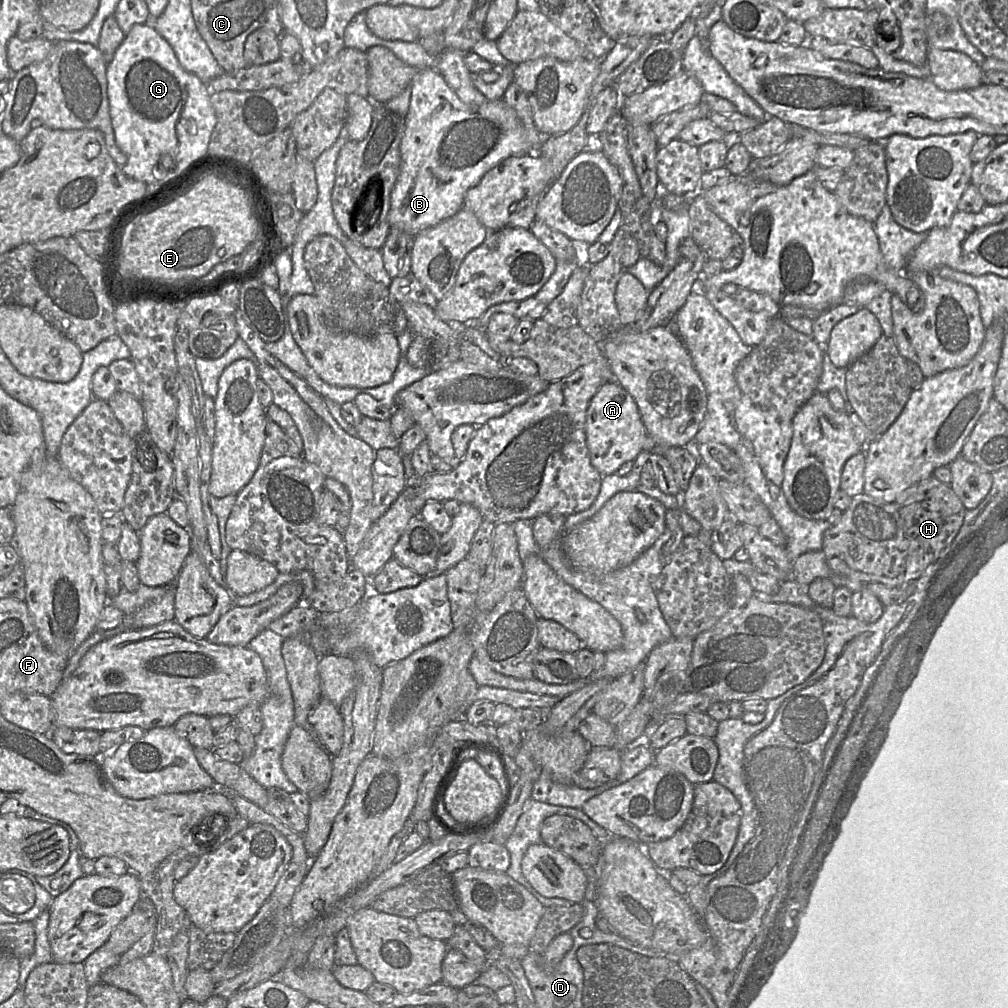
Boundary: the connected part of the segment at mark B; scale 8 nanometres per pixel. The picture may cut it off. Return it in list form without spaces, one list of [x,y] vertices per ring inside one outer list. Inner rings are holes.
[[[436,68],[418,69],[411,82],[409,111],[400,143],[400,168],[391,191],[390,227],[416,236],[422,230],[450,218],[462,208],[467,190],[490,169],[510,156],[538,153],[547,138],[538,129],[527,130],[503,99],[487,100],[480,107],[470,107],[458,97]]]

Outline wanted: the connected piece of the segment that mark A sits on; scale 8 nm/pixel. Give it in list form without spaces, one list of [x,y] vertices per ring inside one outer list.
[[[617,381],[601,386],[590,400],[585,432],[591,463],[601,475],[616,473],[625,462],[635,460],[648,437],[636,402]]]

